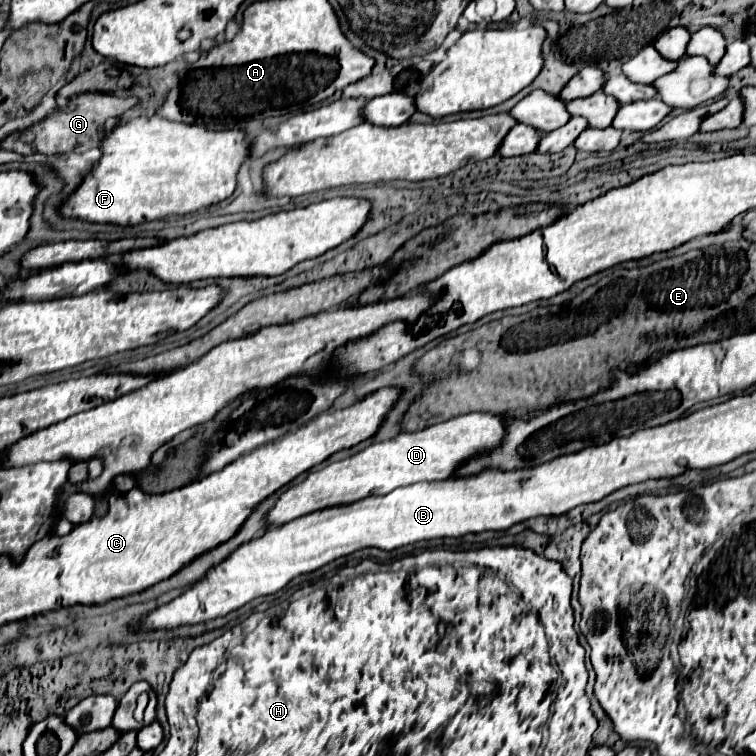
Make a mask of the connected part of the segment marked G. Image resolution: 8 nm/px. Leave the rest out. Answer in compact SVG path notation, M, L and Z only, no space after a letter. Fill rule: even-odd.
M86 92L86 94L80 94L80 96L74 96L70 98L70 102L64 106L64 108L58 108L54 110L52 114L48 114L46 120L42 120L40 124L24 130L24 132L18 132L18 134L12 134L8 136L4 142L2 142L2 148L4 150L12 150L12 152L18 152L18 154L34 154L34 152L40 152L40 154L66 154L66 152L86 152L90 148L98 148L104 140L104 124L110 120L110 118L116 118L116 116L122 116L128 108L136 106L138 104L138 98L130 96L130 98L118 98L114 94L102 94L102 92Z

